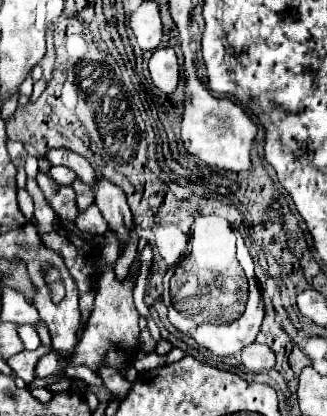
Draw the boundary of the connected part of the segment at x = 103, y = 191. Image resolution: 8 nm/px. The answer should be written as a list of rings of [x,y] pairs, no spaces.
[[[97,176],[95,204],[99,206],[103,218],[107,220],[109,230],[115,230],[119,234],[121,244],[125,246],[129,242],[129,228],[133,226],[133,216],[127,206],[125,192],[113,182],[107,182],[105,176]]]

